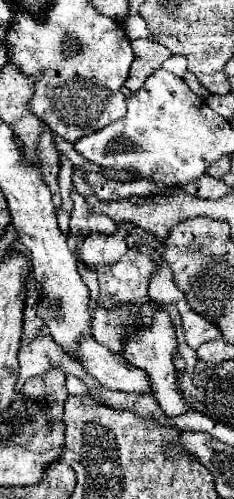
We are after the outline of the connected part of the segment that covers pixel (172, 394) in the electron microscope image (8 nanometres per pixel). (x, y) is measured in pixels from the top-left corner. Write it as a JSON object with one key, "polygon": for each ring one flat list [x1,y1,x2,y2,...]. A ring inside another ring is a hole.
{"polygon":[[156,309,154,313,154,323,150,329,138,329,136,333,132,333,128,339,126,339,126,345,124,345,124,359,138,367,138,369,144,369,148,379,150,379,150,389,152,389,152,395,154,399,158,401,160,409,168,415,168,417,178,417,178,415,184,415,188,411,200,411,200,413,206,413,206,407,202,401,198,399,186,399,180,391,178,391,178,385,176,385,176,369,174,369,174,363,172,363,172,353,176,351,178,343,176,343,176,333,174,333,174,325,172,325,172,319,170,315,164,311,164,309]]}

